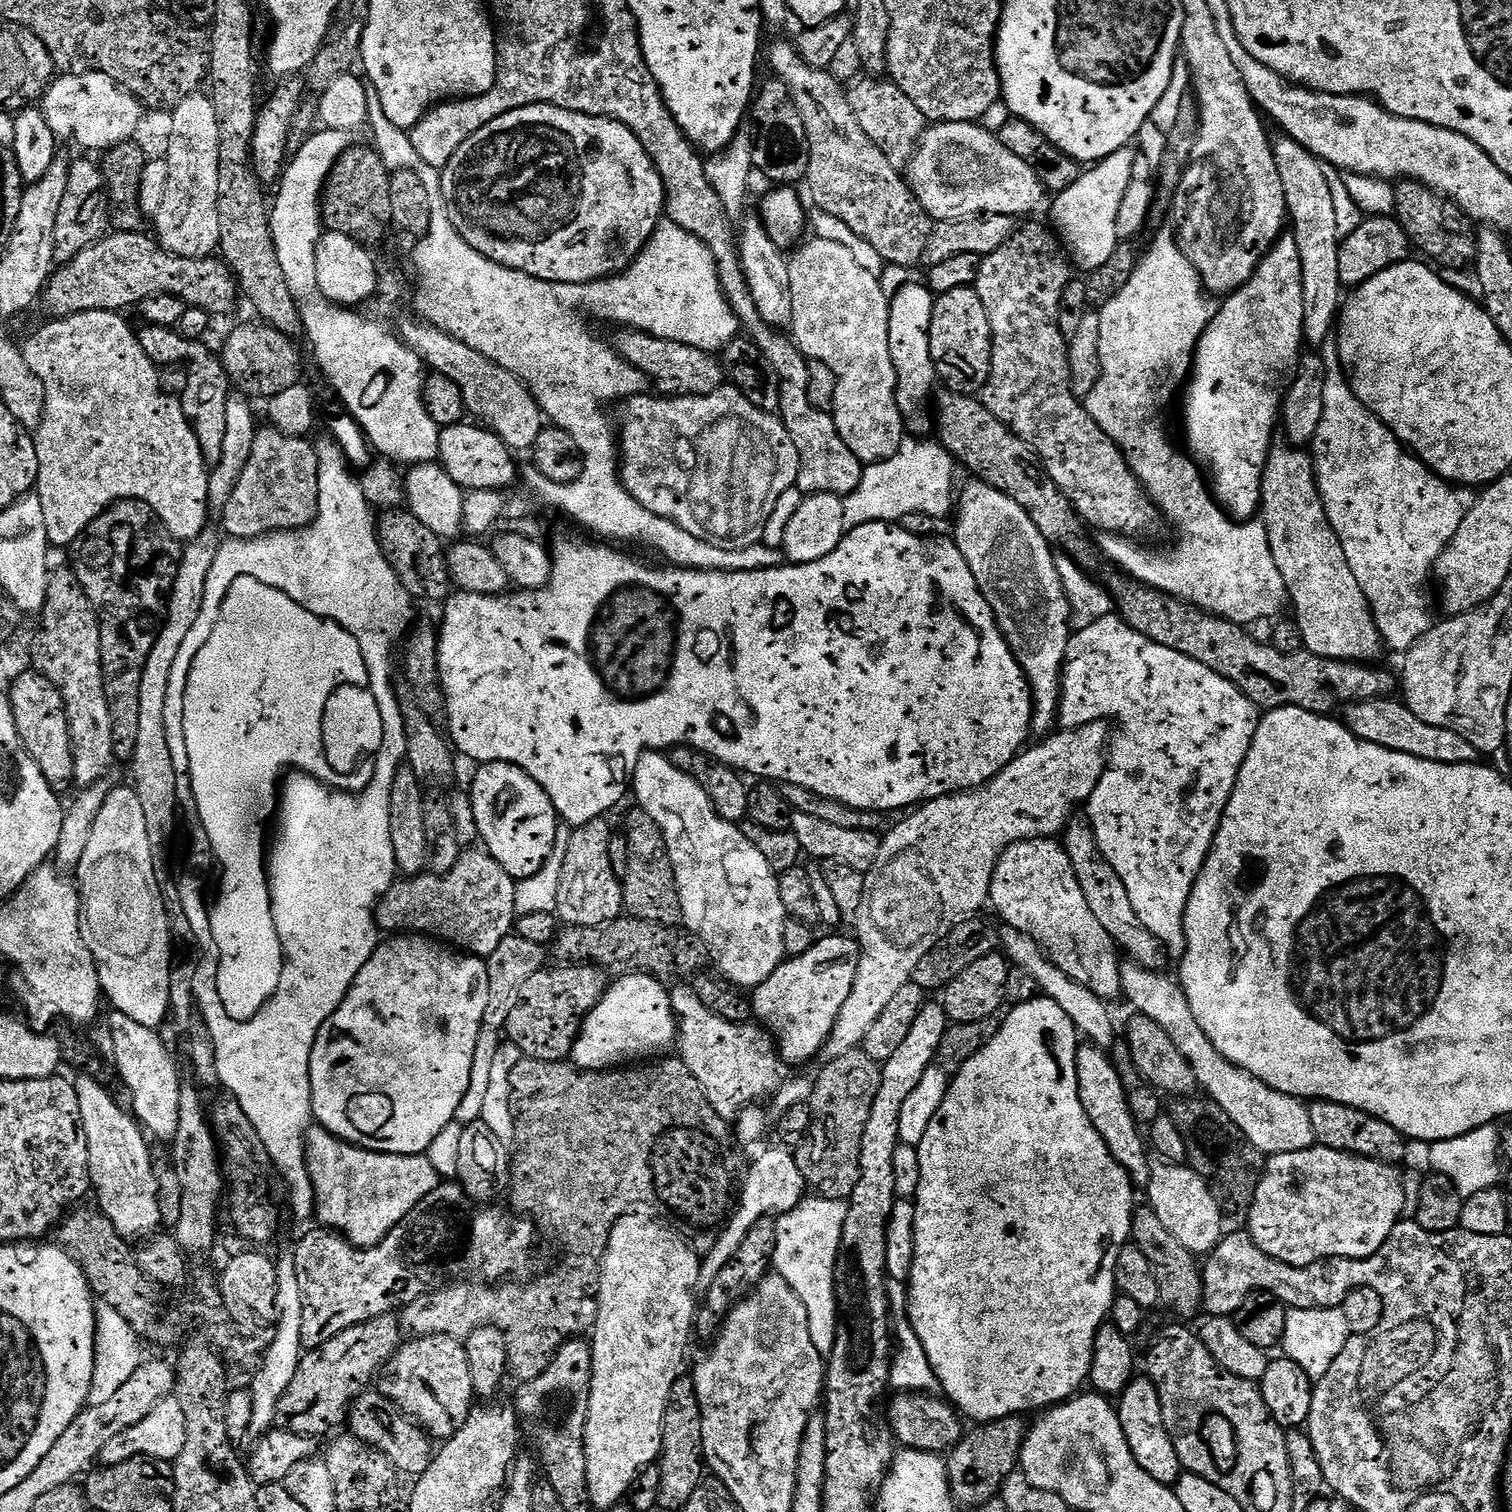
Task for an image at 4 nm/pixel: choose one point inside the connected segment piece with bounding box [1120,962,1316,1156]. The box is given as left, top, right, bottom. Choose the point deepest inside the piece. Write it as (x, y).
(1275, 1123)

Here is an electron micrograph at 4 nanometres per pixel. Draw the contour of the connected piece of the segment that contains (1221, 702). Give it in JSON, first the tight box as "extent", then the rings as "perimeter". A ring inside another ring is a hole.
{"extent":[1058,614,1261,958],"perimeter":[[[1113,614],[1106,618],[1098,618],[1094,626],[1077,628],[1069,635],[1068,649],[1064,659],[1064,667],[1060,674],[1060,710],[1058,724],[1061,729],[1077,728],[1086,726],[1090,722],[1108,720],[1116,716],[1114,735],[1110,740],[1110,747],[1106,752],[1106,767],[1094,794],[1086,802],[1086,819],[1092,825],[1094,838],[1098,842],[1098,850],[1114,866],[1118,878],[1122,878],[1122,886],[1126,886],[1126,894],[1130,894],[1130,902],[1134,902],[1134,910],[1138,918],[1142,918],[1142,926],[1158,938],[1165,953],[1169,957],[1179,958],[1186,950],[1186,934],[1184,933],[1184,915],[1188,899],[1192,893],[1194,882],[1202,870],[1202,866],[1208,857],[1208,851],[1212,849],[1212,843],[1216,837],[1218,826],[1222,822],[1222,814],[1232,797],[1232,791],[1236,785],[1238,774],[1242,770],[1242,762],[1254,742],[1254,734],[1260,725],[1261,709],[1256,707],[1238,686],[1226,682],[1222,674],[1210,670],[1210,666],[1202,666],[1202,662],[1194,662],[1194,658],[1186,658],[1186,654],[1178,654],[1178,650],[1166,650],[1166,646],[1158,646],[1158,642],[1150,642],[1138,630],[1134,630],[1119,615]]]}

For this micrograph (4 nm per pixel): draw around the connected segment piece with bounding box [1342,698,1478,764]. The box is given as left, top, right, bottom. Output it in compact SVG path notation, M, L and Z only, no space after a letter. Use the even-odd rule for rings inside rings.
M1396 698L1357 700L1355 704L1349 704L1343 709L1342 723L1359 740L1365 740L1374 746L1382 746L1386 750L1394 750L1398 754L1410 754L1426 762L1442 762L1443 764L1477 763L1476 748L1470 746L1470 742L1466 742L1462 734L1454 734L1454 730L1446 730L1442 726L1430 726L1422 722L1418 714L1408 709L1407 703L1397 700Z

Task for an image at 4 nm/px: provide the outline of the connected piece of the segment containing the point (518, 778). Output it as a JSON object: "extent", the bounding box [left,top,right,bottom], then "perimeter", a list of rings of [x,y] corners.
{"extent":[470,764,558,882],"perimeter":[[[486,764],[477,769],[470,795],[483,847],[517,882],[538,874],[552,853],[558,831],[558,817],[546,790],[513,764]]]}

